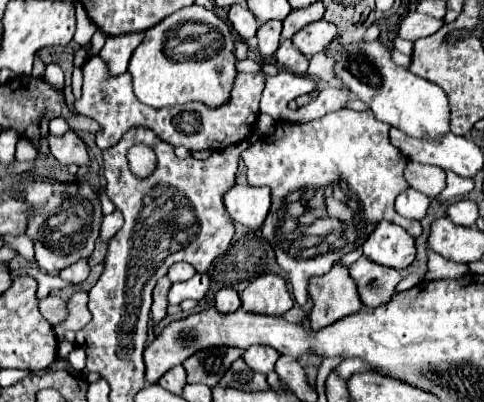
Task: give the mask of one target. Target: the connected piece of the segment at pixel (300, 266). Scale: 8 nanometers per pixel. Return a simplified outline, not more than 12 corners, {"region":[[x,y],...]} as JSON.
{"region":[[275,245],[276,261],[287,273],[299,307],[307,303],[307,281],[341,259],[329,251],[311,259],[291,257]]}

